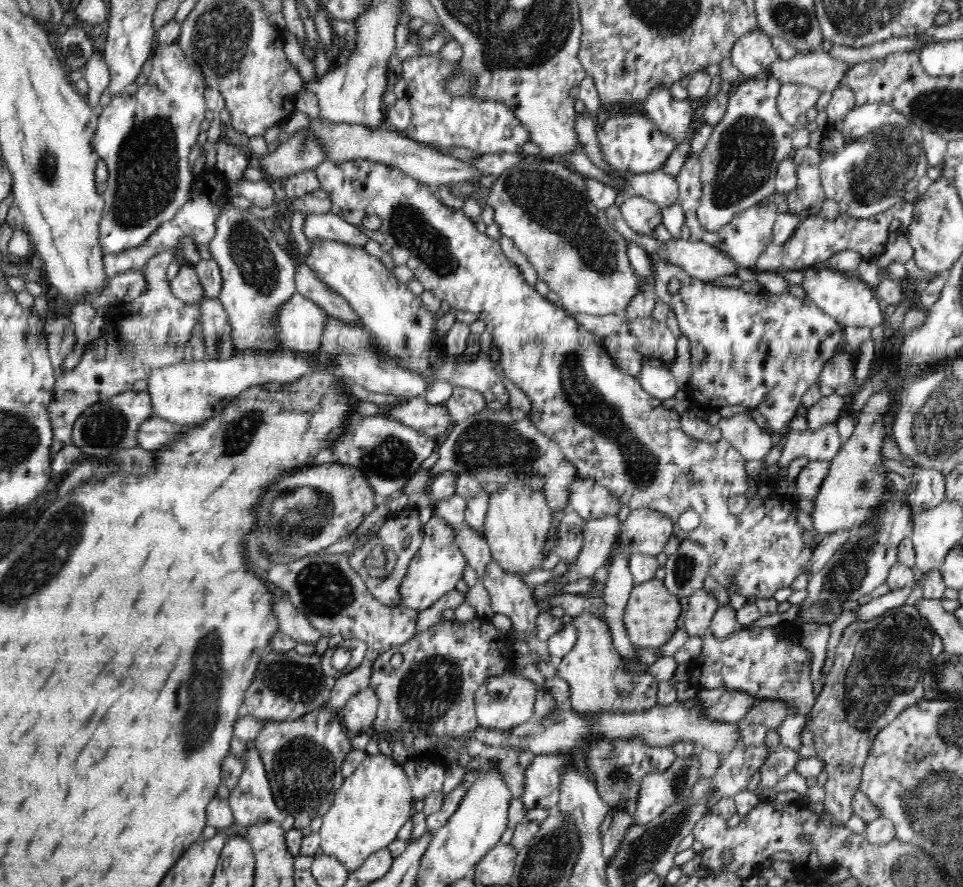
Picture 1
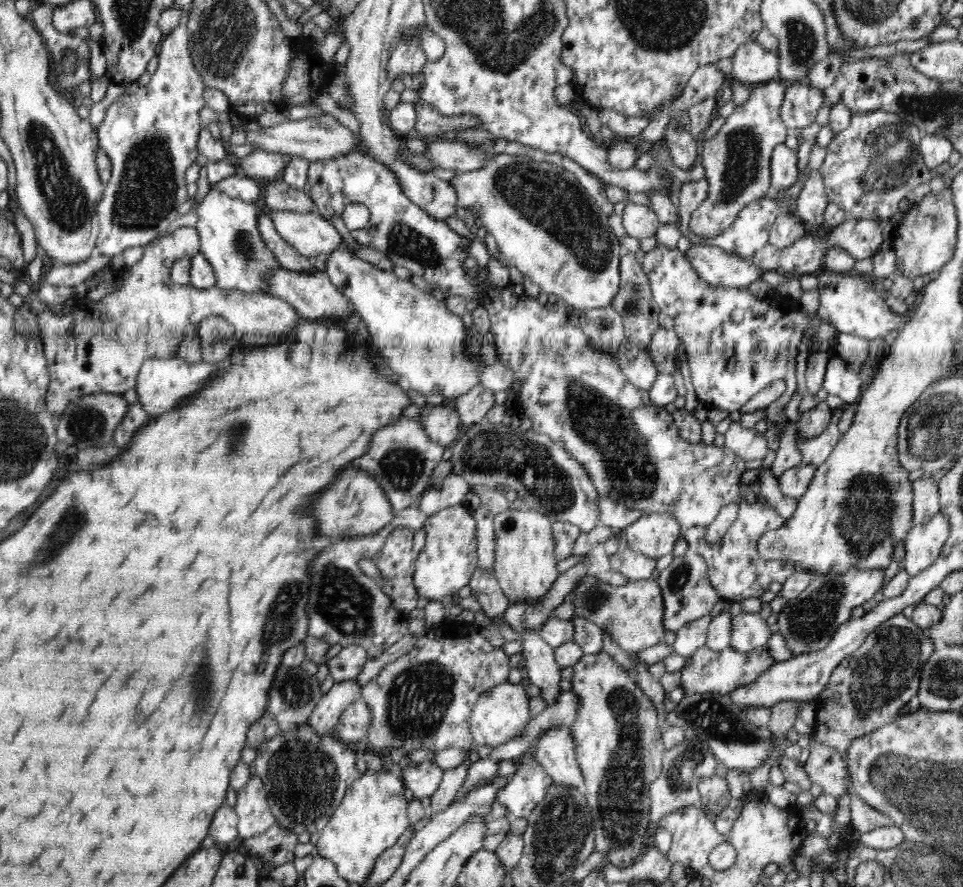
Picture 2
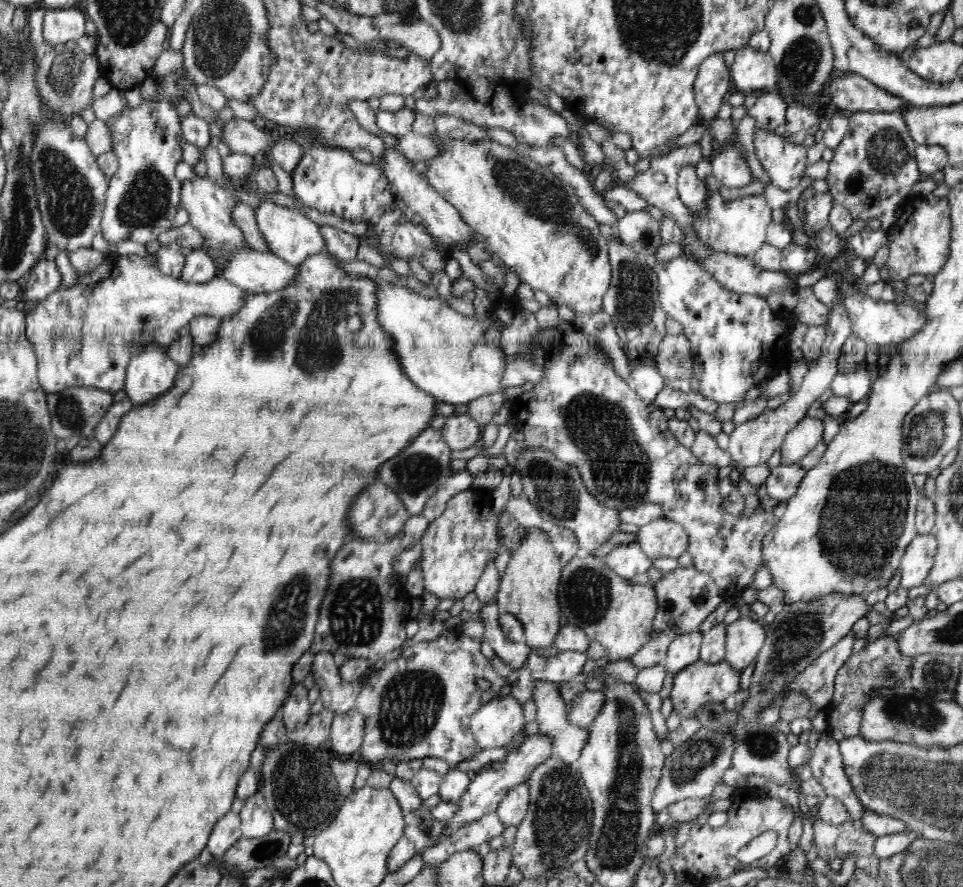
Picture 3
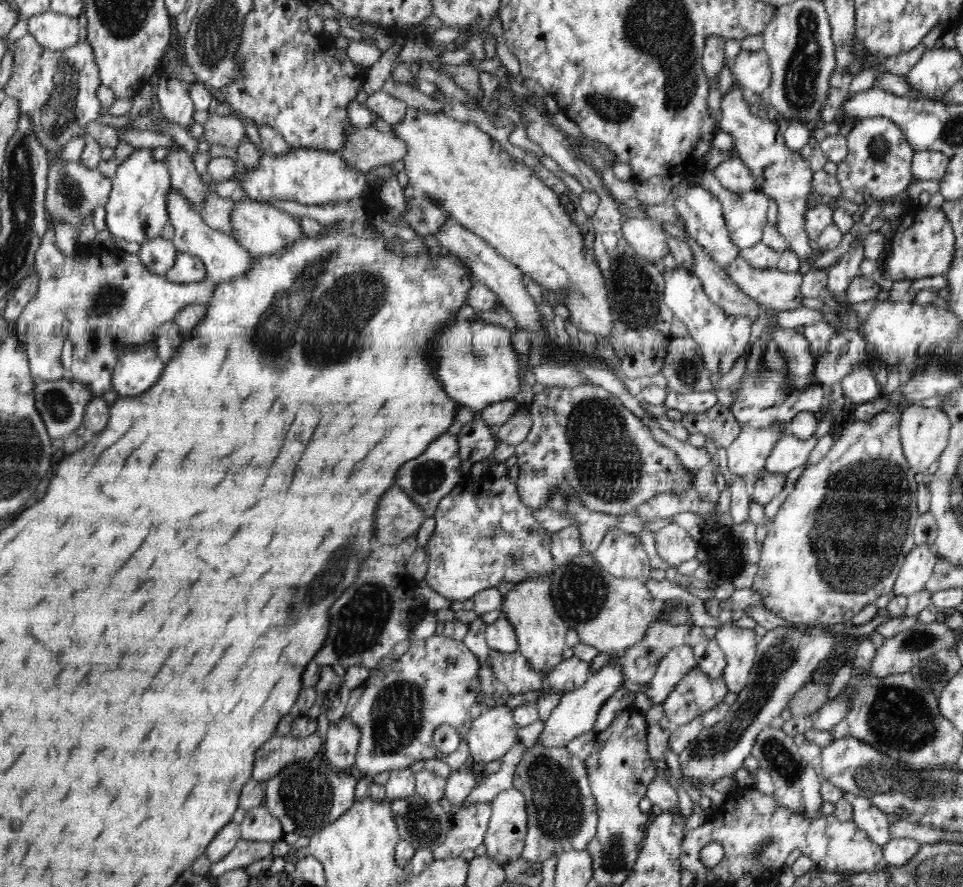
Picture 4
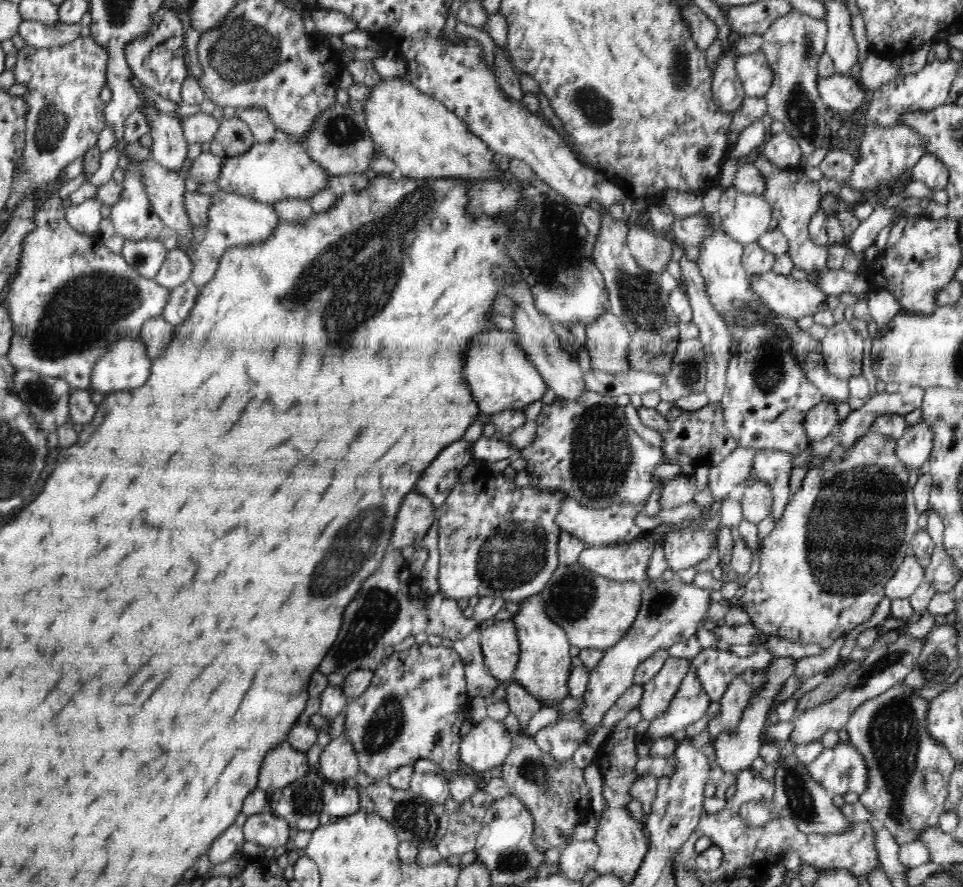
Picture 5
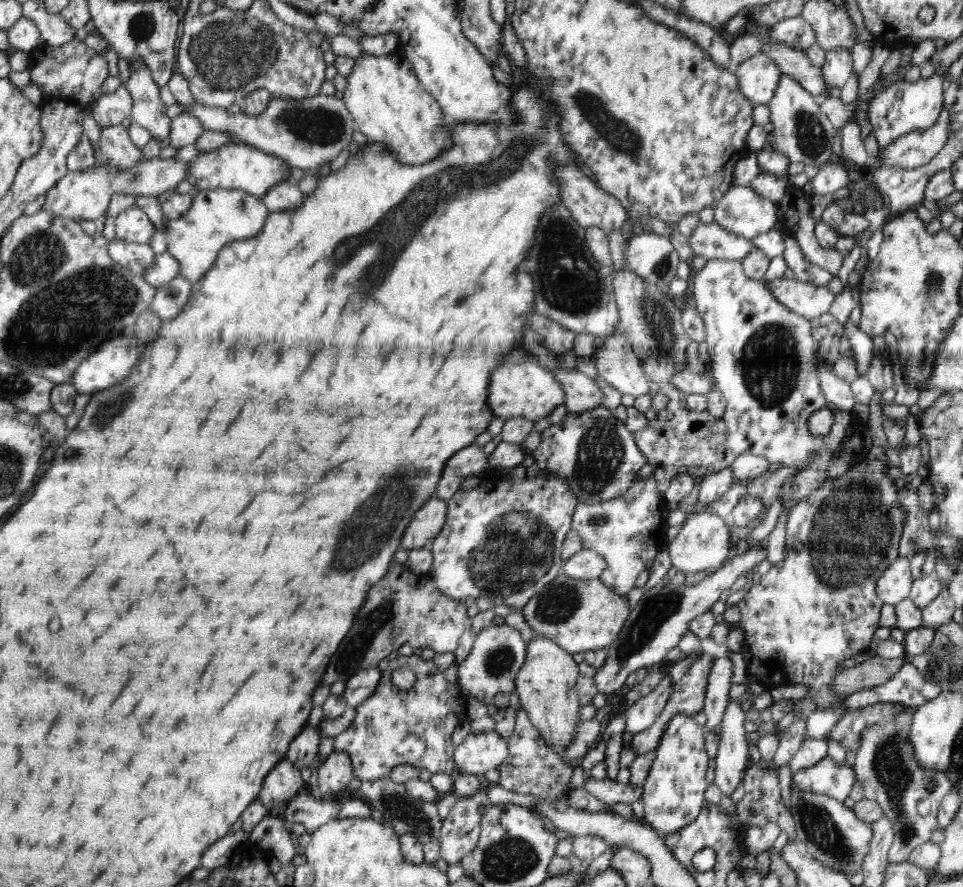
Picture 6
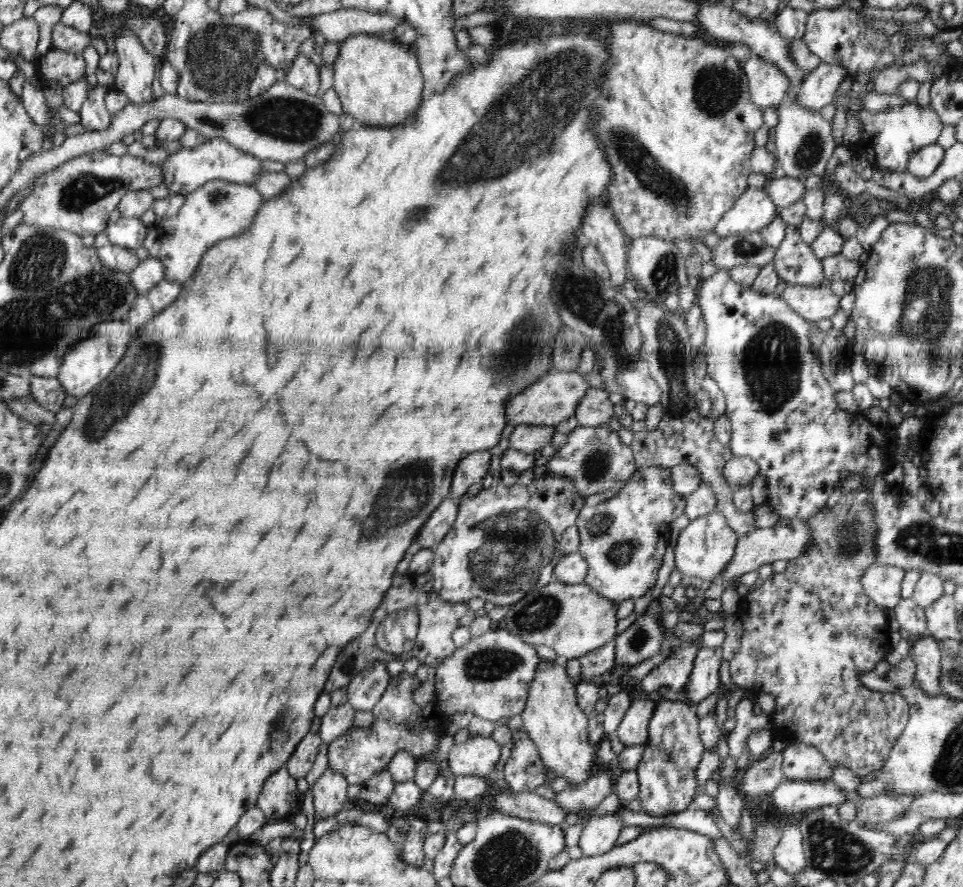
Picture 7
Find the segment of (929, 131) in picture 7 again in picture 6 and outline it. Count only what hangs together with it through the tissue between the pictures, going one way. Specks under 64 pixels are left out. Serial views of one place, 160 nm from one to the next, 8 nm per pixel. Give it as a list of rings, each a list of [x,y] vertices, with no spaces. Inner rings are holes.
[[[934,73],[927,80],[919,78],[914,83],[906,83],[900,81],[892,84],[888,88],[884,88],[881,94],[869,105],[870,122],[873,126],[873,135],[876,136],[879,151],[886,151],[892,142],[908,132],[918,132],[918,130],[926,130],[936,124],[938,115],[943,108],[944,102],[944,78],[941,74]]]

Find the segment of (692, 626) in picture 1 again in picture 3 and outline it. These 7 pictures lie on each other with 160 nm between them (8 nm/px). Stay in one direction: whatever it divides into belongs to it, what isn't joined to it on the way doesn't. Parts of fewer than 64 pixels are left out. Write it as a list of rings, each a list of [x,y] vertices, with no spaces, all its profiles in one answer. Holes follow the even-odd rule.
[[[696,630],[692,633],[678,636],[667,649],[667,657],[663,662],[665,672],[678,674],[686,666],[699,659],[702,644],[702,633]]]

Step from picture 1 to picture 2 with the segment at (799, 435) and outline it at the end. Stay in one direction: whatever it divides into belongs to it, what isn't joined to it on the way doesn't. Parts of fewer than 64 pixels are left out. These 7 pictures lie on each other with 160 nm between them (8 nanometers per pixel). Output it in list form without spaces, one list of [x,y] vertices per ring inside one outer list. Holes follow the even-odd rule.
[[[844,405],[838,406],[832,411],[830,424],[826,430],[816,436],[816,438],[799,438],[796,436],[796,445],[802,452],[803,462],[819,467],[833,451],[843,432],[838,428],[839,418],[844,409]]]

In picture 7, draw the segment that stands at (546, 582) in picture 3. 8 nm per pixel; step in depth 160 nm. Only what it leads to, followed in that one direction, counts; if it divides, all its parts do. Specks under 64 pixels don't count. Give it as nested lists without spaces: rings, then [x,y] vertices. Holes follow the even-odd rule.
[[[557,657],[552,665],[550,661],[540,658],[521,714],[522,727],[536,745],[546,772],[565,778],[572,787],[584,785],[597,769],[596,747],[590,743],[587,731],[590,718],[578,706],[576,685],[576,680],[565,672],[563,659]]]

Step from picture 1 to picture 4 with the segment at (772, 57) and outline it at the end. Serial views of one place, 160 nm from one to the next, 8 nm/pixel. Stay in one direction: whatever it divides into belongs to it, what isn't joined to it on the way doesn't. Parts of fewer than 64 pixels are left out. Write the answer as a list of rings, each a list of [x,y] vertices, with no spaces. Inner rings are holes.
[[[741,50],[730,70],[738,85],[754,94],[762,95],[769,88],[771,68],[769,57],[764,50],[757,52]]]

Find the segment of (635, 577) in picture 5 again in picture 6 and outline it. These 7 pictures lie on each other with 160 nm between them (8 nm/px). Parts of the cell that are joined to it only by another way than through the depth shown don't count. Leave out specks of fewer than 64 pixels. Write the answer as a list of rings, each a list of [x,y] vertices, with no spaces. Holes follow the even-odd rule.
[[[589,549],[576,552],[572,558],[568,558],[565,563],[562,563],[564,575],[576,580],[599,579],[604,568],[608,568],[606,560]]]

